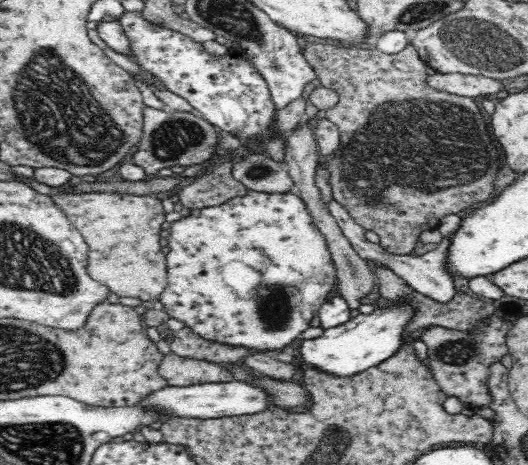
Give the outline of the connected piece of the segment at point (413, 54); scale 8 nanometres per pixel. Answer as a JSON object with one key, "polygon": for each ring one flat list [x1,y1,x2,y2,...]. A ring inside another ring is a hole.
{"polygon":[[308,40,300,52,322,86,334,88,344,96,344,104,338,102,334,108,326,110,326,120,336,124,340,136,336,154,326,162,334,204,344,208,358,226,378,234,384,250,410,254,424,230,438,230,442,218,460,214,470,204,484,204,492,196,496,176,504,160,508,160,502,144,496,138,488,138,492,126,488,126,486,118,480,114,474,98,438,92,422,82,422,78,428,76,426,62,416,48,408,46,400,54,384,54,378,48,346,50,328,42],[430,182,448,182,450,186,430,188]]}

